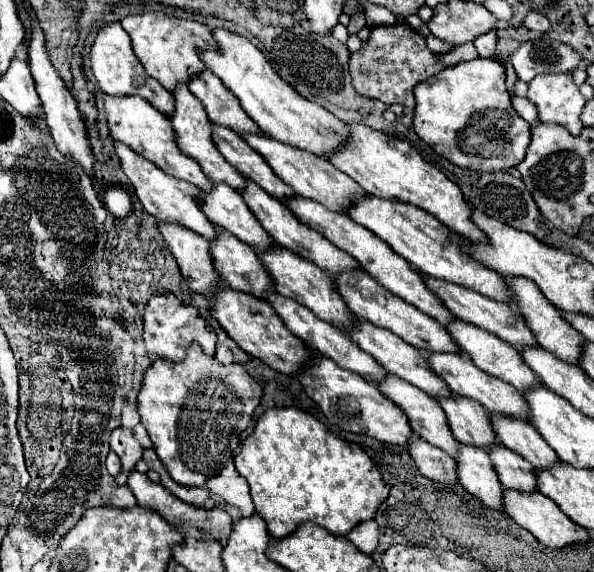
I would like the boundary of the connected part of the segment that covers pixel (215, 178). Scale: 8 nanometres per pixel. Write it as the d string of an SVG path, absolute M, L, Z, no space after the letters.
M180 82L174 90L172 90L172 96L174 96L174 112L168 114L168 120L174 128L174 134L176 134L176 144L178 148L182 150L182 154L186 154L188 158L196 160L202 168L202 172L208 176L208 180L212 182L226 182L230 184L234 190L240 190L244 186L244 178L224 160L224 156L218 152L218 148L214 146L212 142L212 136L210 136L210 120L206 116L206 110L202 108L202 104L192 96L192 92L188 90L186 82Z

